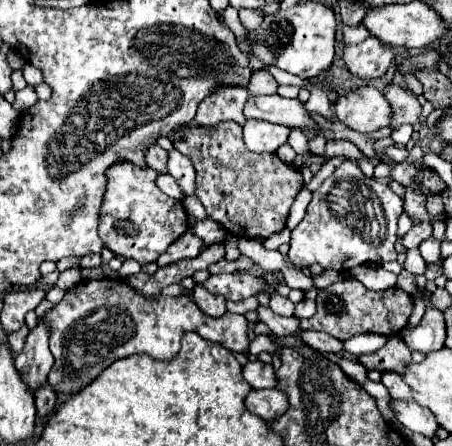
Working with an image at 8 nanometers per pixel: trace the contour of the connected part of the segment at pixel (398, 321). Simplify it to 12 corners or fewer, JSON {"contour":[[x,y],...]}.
{"contour":[[355,278],[319,290],[303,330],[347,340],[407,326],[413,298]]}

